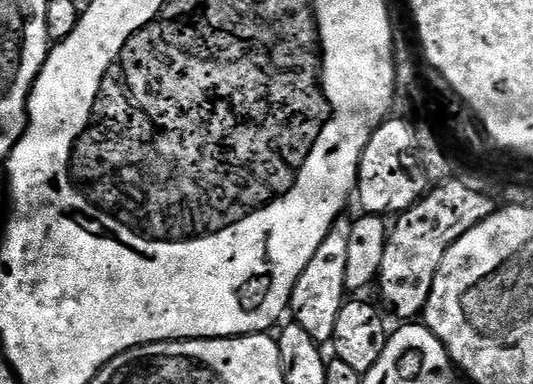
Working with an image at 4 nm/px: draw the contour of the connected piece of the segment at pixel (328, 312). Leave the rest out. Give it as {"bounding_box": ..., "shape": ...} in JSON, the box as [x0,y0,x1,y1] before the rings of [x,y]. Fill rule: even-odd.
{"bounding_box":[290,215,353,343],"shape":[[[342,215],[330,227],[326,239],[322,239],[322,247],[314,251],[314,259],[306,263],[306,271],[298,275],[298,283],[294,283],[294,291],[290,302],[290,313],[295,324],[302,326],[314,340],[321,343],[331,342],[334,335],[334,323],[338,319],[338,311],[342,311],[346,300],[346,258],[350,248],[350,231],[353,218]]]}

